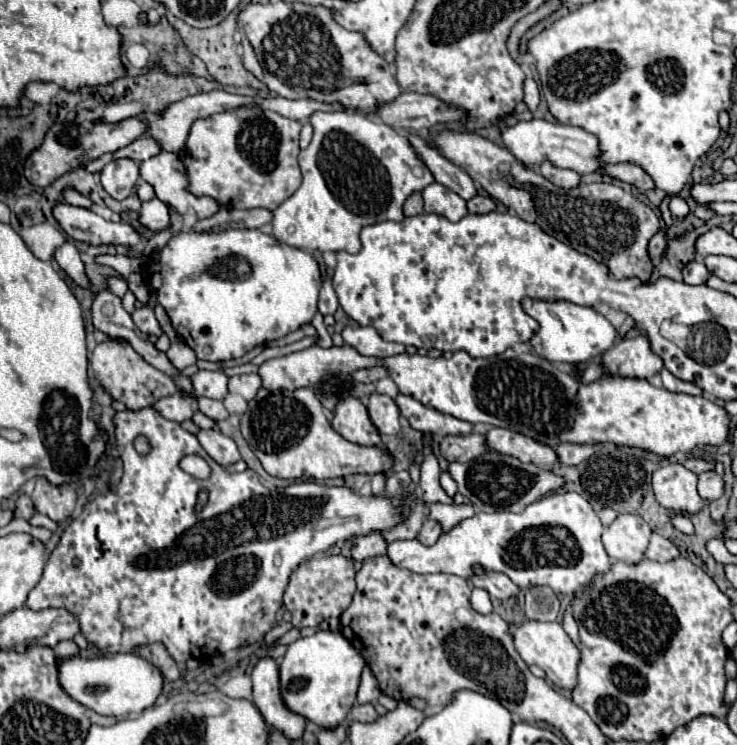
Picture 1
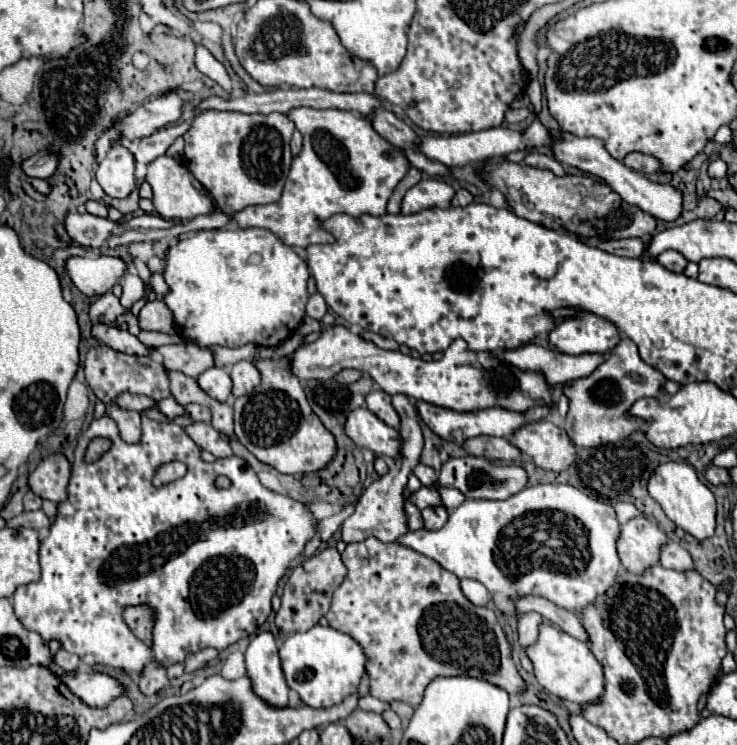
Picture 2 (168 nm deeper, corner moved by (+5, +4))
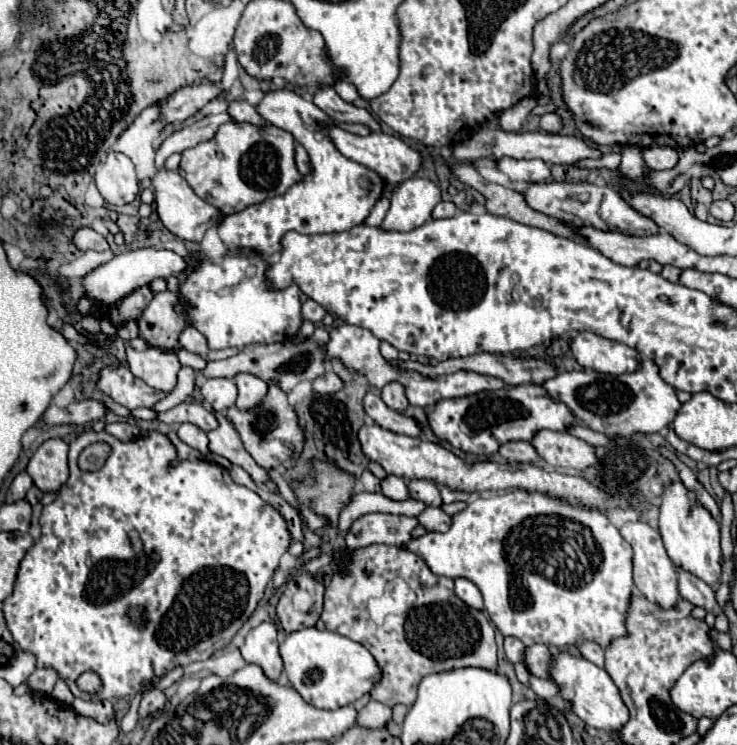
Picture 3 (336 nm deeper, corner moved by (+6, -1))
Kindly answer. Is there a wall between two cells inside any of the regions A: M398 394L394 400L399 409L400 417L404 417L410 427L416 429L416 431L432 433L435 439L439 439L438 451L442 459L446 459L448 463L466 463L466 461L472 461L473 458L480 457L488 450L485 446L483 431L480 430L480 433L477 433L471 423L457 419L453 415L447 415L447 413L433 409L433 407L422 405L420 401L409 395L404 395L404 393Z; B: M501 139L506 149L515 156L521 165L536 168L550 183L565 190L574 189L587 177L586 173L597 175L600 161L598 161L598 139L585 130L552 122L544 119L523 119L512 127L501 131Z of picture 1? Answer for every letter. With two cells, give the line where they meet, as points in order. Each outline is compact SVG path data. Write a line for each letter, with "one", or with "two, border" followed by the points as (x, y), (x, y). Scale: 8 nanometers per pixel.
A: two, border (473, 430), (466, 434), (445, 434), (439, 439)
B: two, border (536, 168), (546, 160), (559, 167), (571, 168), (584, 177)

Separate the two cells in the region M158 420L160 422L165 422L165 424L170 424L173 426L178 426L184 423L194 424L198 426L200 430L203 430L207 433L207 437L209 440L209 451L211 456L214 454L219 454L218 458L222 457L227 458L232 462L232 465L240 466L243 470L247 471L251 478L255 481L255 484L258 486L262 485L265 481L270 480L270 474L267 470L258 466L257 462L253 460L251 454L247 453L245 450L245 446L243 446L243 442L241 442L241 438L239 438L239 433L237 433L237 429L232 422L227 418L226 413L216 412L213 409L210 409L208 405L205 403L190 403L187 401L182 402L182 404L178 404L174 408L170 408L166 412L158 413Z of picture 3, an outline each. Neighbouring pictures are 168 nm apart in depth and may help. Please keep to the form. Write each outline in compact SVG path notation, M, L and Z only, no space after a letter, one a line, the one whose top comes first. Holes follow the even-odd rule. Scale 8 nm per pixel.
M184 401L166 412L158 413L158 420L175 427L184 423L194 424L206 433L218 426L218 419L215 419L210 407L203 402L190 403Z
M211 409L211 413L215 419L218 419L218 426L207 433L211 456L219 454L219 459L225 457L232 462L232 465L240 466L251 475L258 486L270 480L268 471L258 466L251 454L245 450L237 429L227 418L226 413L216 412L213 409Z

